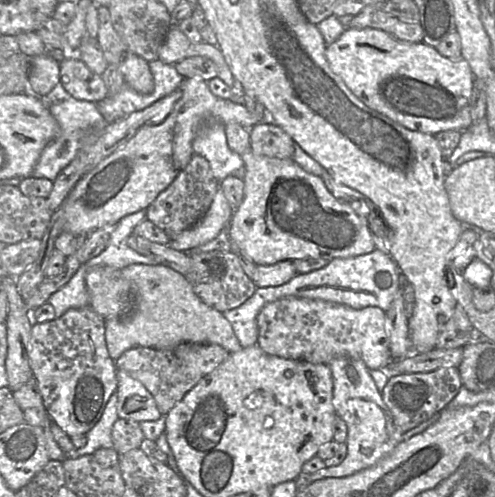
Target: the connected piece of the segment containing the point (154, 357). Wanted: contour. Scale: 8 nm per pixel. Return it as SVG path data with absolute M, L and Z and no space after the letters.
M182 343L171 350L134 347L116 360L116 367L140 381L152 394L162 415L166 415L204 376L212 372L230 355L226 349L210 343Z

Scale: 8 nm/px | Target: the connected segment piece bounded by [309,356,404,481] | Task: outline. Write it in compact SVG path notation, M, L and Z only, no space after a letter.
M339 356L333 358L327 365L332 372L332 401L336 415L347 424L347 455L337 466L324 467L310 473L310 481L353 475L375 465L404 440L404 432L401 432L394 424L392 415L383 400L382 392L373 381L370 369L365 362L348 356Z

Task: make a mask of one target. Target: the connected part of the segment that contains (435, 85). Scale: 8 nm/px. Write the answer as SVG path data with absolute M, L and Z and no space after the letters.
M345 27L341 36L327 45L325 55L331 69L366 106L410 130L436 135L447 130L463 132L473 125L470 97L474 75L462 57L449 59L423 41L404 42L380 29L353 27Z

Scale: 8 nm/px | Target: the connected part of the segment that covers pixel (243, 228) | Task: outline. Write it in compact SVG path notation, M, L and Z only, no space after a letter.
M252 149L247 150L242 154L244 162L244 198L239 207L234 210L234 213L226 227L226 232L230 241L235 247L242 250L256 265L273 265L277 262L285 260L301 260L301 259L324 259L331 261L335 258L351 258L368 254L375 249L370 229L361 221L353 209L342 201L339 201L329 192L323 180L319 176L315 176L302 169L293 159L278 159L253 152Z

